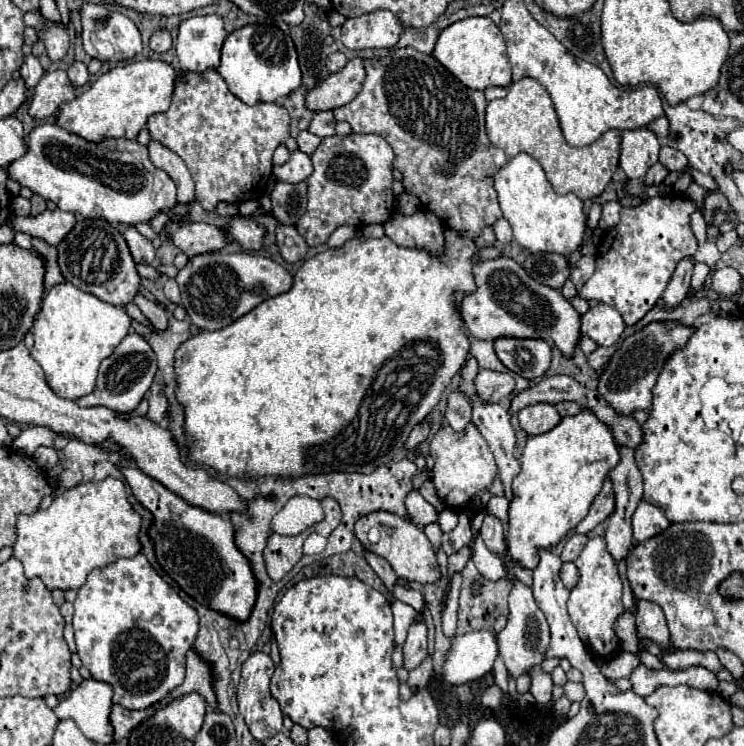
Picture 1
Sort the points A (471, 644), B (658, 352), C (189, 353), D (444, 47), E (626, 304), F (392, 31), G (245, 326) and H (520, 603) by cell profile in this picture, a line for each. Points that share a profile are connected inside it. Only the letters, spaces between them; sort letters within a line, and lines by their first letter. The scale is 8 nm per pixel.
A
B
C G
D
E
F
H

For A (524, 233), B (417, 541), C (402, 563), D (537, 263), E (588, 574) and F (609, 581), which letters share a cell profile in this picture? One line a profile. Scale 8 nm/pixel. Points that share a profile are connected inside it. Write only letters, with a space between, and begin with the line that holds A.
A
B C
D
E F

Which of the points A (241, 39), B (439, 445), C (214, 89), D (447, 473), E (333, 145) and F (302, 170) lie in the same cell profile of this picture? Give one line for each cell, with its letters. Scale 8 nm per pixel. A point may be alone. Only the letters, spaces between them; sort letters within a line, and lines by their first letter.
A
B D
C
E
F

